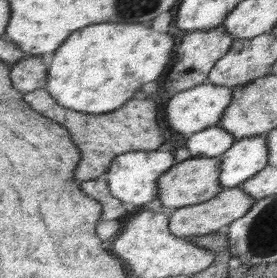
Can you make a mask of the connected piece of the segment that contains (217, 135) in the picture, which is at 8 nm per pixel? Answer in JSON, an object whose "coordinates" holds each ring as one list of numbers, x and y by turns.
{"coordinates":[[220,123,192,134,185,145,191,158,216,157,234,145,234,136,222,128]]}

